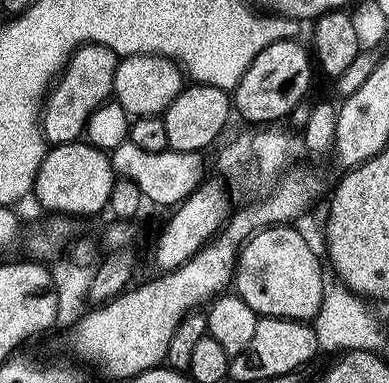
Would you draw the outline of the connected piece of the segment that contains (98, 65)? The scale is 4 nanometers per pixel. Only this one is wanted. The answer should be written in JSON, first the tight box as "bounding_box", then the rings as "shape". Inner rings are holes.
{"bounding_box":[41,44,120,143],"shape":[[[86,44],[75,51],[62,71],[61,77],[54,83],[53,89],[46,99],[45,109],[41,114],[43,135],[48,143],[73,142],[84,137],[87,122],[93,111],[112,97],[114,73],[117,72],[117,66],[120,62],[120,55],[104,44]]]}

